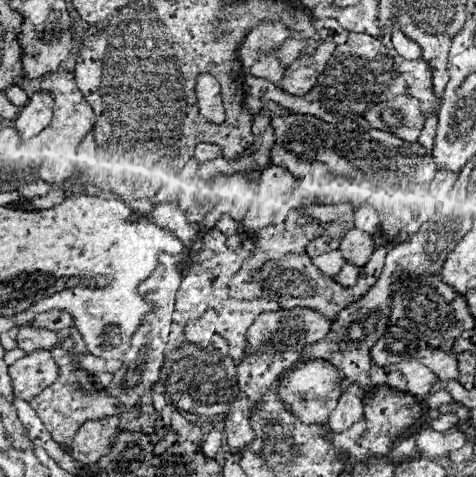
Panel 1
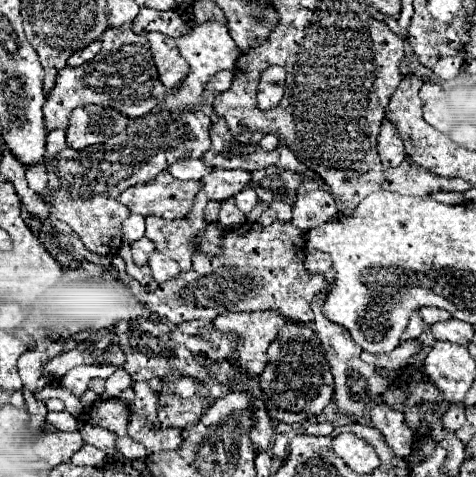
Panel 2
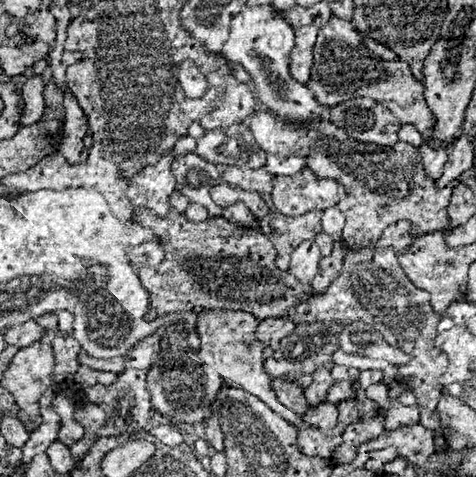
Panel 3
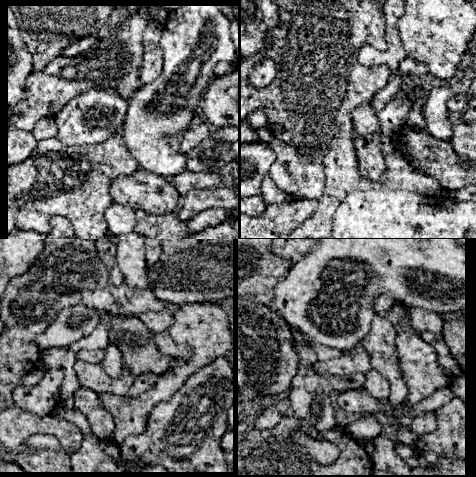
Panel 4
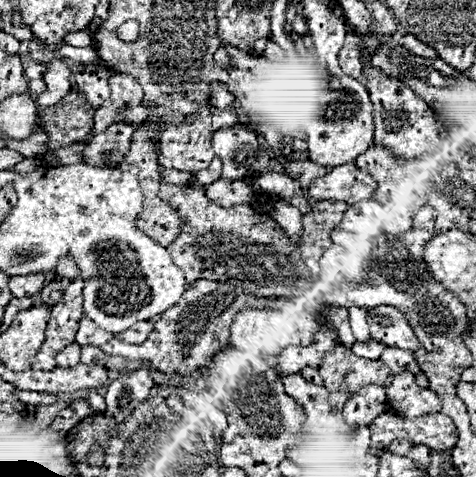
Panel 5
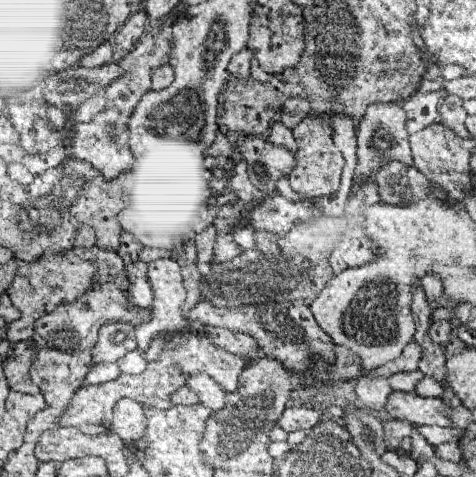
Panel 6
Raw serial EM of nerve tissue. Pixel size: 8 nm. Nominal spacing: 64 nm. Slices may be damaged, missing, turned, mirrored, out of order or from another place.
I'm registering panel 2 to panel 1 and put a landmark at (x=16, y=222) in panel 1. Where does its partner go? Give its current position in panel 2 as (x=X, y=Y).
(x=471, y=219)

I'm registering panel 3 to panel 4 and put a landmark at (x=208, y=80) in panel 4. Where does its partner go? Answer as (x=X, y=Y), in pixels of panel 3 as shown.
(x=247, y=79)

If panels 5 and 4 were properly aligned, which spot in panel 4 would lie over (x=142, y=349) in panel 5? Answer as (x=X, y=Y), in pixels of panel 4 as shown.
(x=306, y=367)

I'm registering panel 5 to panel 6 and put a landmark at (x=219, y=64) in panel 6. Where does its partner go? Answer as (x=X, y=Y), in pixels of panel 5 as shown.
(x=293, y=47)

